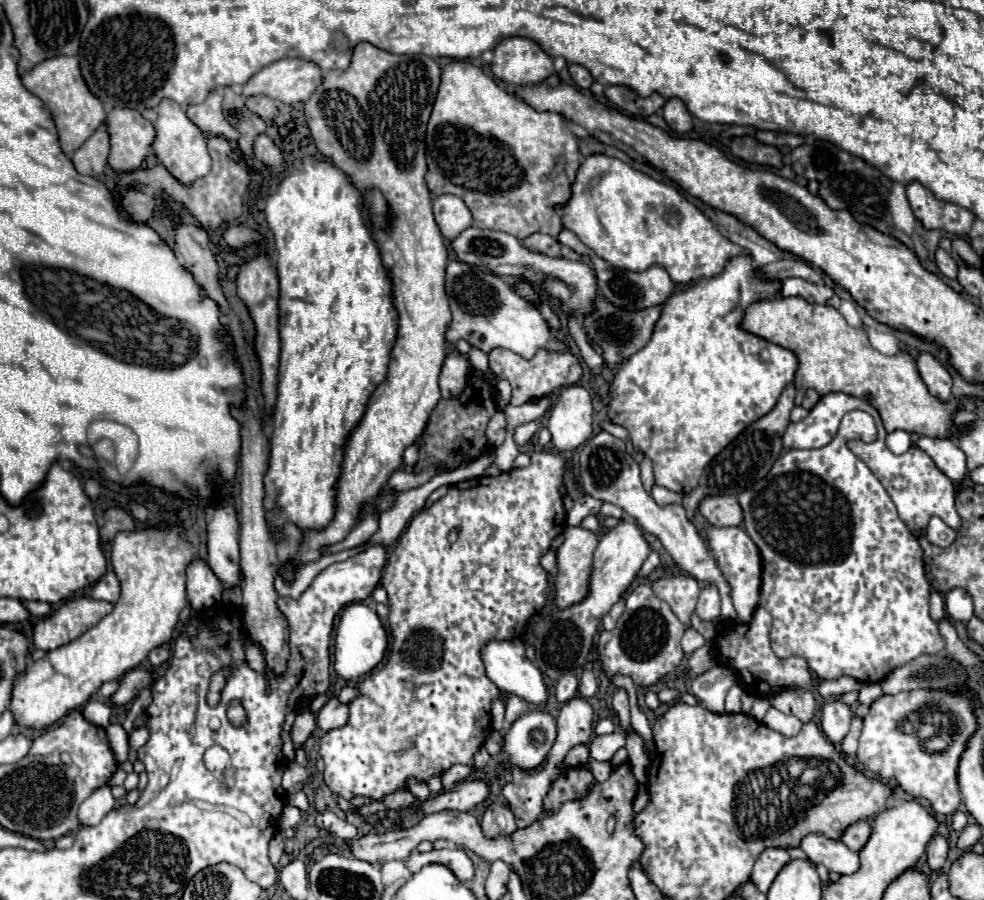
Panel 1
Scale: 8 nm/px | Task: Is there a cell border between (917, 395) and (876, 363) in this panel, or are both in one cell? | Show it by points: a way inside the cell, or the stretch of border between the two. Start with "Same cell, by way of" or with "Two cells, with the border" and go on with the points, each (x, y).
Same cell, by way of (911, 383), (892, 363)

